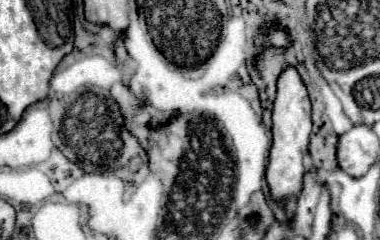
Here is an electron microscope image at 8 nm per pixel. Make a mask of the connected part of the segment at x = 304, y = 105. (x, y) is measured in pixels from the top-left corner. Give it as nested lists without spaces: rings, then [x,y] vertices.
[[[284,68],[278,76],[278,90],[274,100],[274,114],[272,114],[272,148],[270,148],[270,162],[266,170],[266,180],[272,192],[272,198],[278,202],[284,202],[288,194],[298,194],[302,190],[302,178],[304,178],[304,164],[302,158],[308,152],[308,138],[312,132],[312,120],[310,120],[310,98],[306,92],[306,86],[298,74],[296,68]]]

